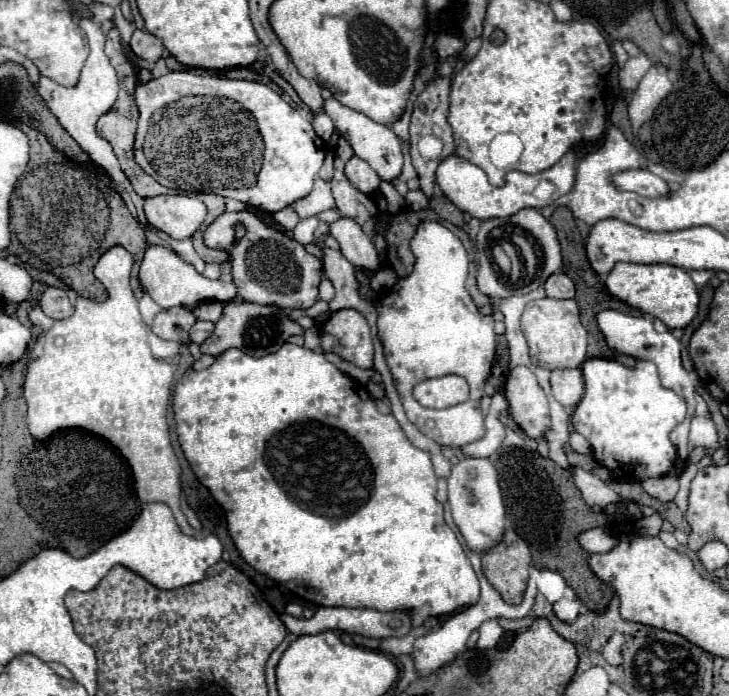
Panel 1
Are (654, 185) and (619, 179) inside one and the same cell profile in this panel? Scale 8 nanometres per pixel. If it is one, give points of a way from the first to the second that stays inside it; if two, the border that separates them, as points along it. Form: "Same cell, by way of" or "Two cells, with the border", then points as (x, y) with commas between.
Same cell, by way of (639, 180)

